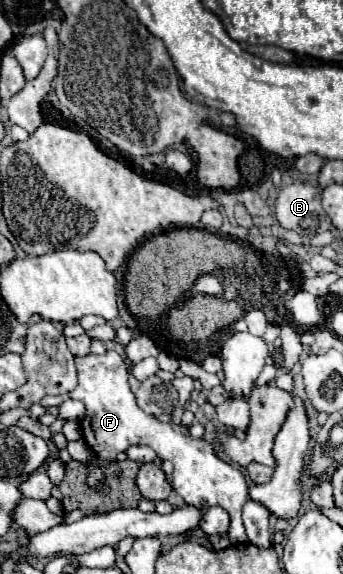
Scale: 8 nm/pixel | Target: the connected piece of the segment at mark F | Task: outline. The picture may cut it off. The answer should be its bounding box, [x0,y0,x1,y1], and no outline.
[39,350,249,542]

